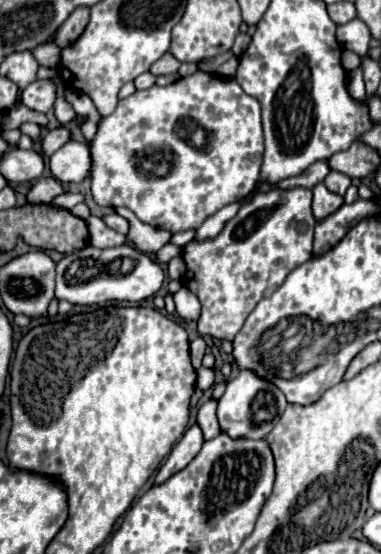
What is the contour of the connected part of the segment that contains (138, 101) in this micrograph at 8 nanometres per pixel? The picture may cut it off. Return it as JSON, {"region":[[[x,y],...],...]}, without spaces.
{"region":[[[194,72],[170,86],[152,86],[118,102],[116,110],[102,118],[90,144],[92,196],[102,208],[130,208],[138,220],[172,234],[198,230],[200,224],[222,206],[244,198],[256,184],[264,154],[260,104],[248,96],[236,80]]]}

